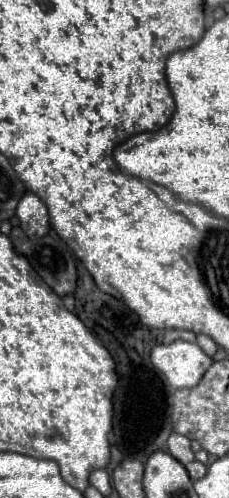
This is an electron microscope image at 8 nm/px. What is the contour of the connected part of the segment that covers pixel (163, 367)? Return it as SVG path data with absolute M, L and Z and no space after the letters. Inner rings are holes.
M173 341L171 345L157 345L151 351L151 362L166 387L183 389L195 387L213 359L197 343Z

